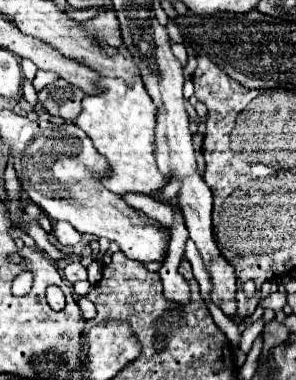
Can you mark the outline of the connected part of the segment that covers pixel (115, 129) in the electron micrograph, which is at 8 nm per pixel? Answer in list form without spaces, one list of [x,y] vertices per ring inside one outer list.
[[[139,75],[133,77],[133,85],[129,87],[123,79],[111,79],[101,77],[97,81],[97,93],[83,97],[83,111],[75,119],[75,125],[87,133],[87,137],[93,141],[95,149],[107,159],[107,177],[103,175],[101,181],[107,185],[113,193],[145,193],[151,195],[159,191],[163,185],[167,185],[167,179],[159,173],[155,159],[153,159],[153,133],[155,133],[155,105],[151,105],[151,97],[147,95]]]

